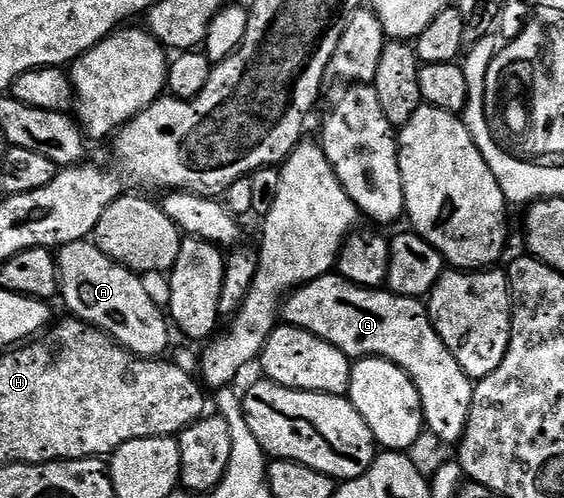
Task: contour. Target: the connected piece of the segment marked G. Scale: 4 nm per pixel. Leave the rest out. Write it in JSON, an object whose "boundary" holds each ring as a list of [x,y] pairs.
{"boundary":[[[328,273],[290,292],[282,304],[281,319],[329,341],[329,345],[337,345],[352,360],[374,357],[397,364],[419,391],[426,430],[448,445],[462,439],[475,383],[457,365],[457,357],[445,349],[445,341],[441,341],[420,300],[393,295],[386,289],[358,287],[337,273]]]}

